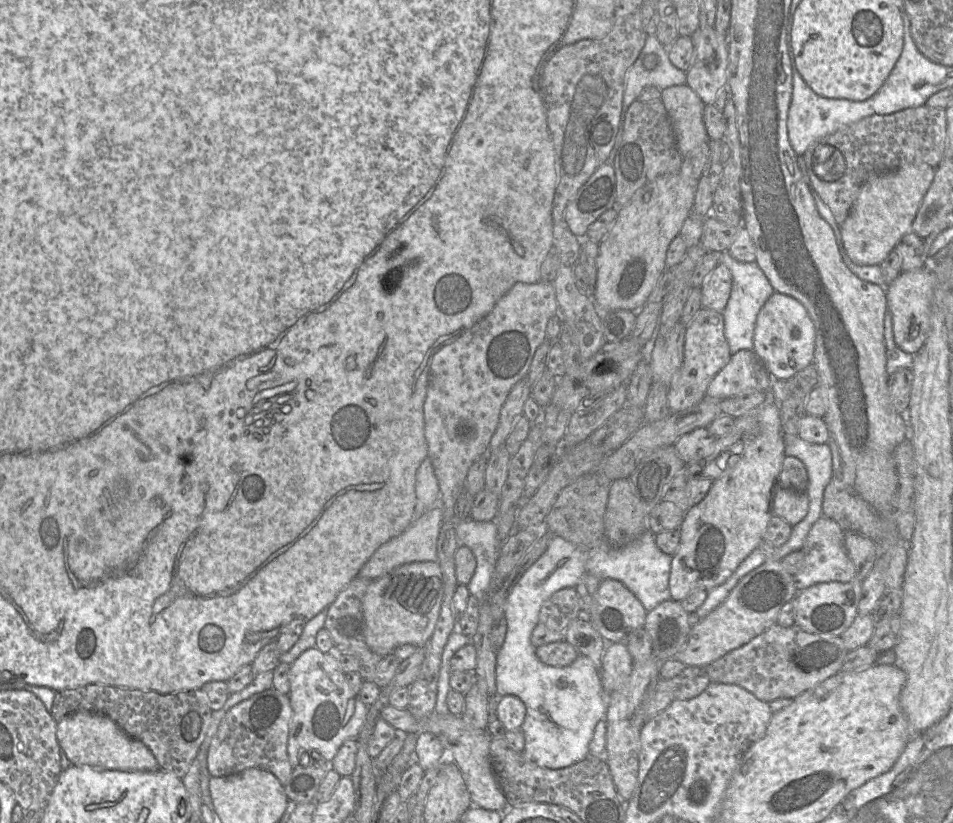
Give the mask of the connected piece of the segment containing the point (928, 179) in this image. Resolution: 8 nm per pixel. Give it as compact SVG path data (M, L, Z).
M927 164L903 165L871 177L861 188L851 212L840 225L844 248L858 265L881 265L911 230L913 221L929 190L936 168Z

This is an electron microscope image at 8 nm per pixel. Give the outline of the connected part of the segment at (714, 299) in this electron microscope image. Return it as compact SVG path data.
M719 263L700 288L703 307L723 313L732 290L732 274L729 268Z

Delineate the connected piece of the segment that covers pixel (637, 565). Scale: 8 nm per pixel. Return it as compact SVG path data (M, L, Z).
M646 530L635 541L619 549L581 549L563 537L553 535L542 556L515 582L504 608L508 627L504 643L497 652L496 692L499 696L517 696L526 705L527 712L521 730L525 736L523 753L529 760L542 767L560 769L586 759L589 756L589 744L595 727L605 718L607 711L607 694L603 690L600 672L592 659L579 655L569 666L553 667L544 664L537 657L531 635L539 624L539 613L543 603L560 589L576 587L583 575L589 573L601 579L612 578L621 581L641 601L646 611L650 612L662 602L671 599L669 577L672 558L673 556L660 550L655 542L655 534L650 530Z

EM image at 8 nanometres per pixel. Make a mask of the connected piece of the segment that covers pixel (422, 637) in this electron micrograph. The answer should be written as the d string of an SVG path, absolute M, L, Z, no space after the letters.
M438 562L405 564L373 580L362 604L365 643L383 657L404 644L424 647L434 632L443 597L444 578Z

